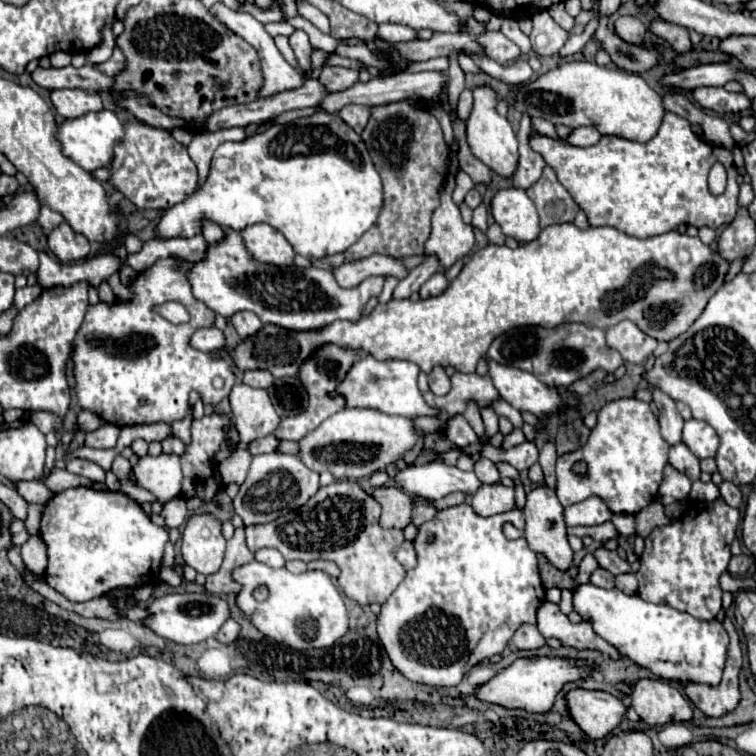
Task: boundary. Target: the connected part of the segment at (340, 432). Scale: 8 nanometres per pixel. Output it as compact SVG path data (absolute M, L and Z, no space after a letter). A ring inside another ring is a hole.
M344 408L300 440L300 458L314 472L330 470L336 480L358 480L402 458L414 446L416 438L416 430L408 418L388 416L378 410Z

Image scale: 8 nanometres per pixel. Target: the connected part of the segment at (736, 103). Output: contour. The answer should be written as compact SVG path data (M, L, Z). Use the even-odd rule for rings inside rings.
M720 86L696 88L696 90L692 90L692 96L702 108L714 110L716 114L740 112L740 110L746 110L750 106L750 98L744 92L742 94L732 94L732 92L726 92Z

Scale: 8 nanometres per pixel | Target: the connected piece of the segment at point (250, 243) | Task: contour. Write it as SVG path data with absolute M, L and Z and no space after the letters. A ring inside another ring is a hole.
M254 224L242 230L242 238L246 236L246 248L254 260L274 266L292 266L294 264L294 248L288 240L268 224Z

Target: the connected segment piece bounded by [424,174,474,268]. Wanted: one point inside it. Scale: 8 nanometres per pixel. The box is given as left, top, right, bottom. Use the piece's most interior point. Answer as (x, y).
(451, 239)

